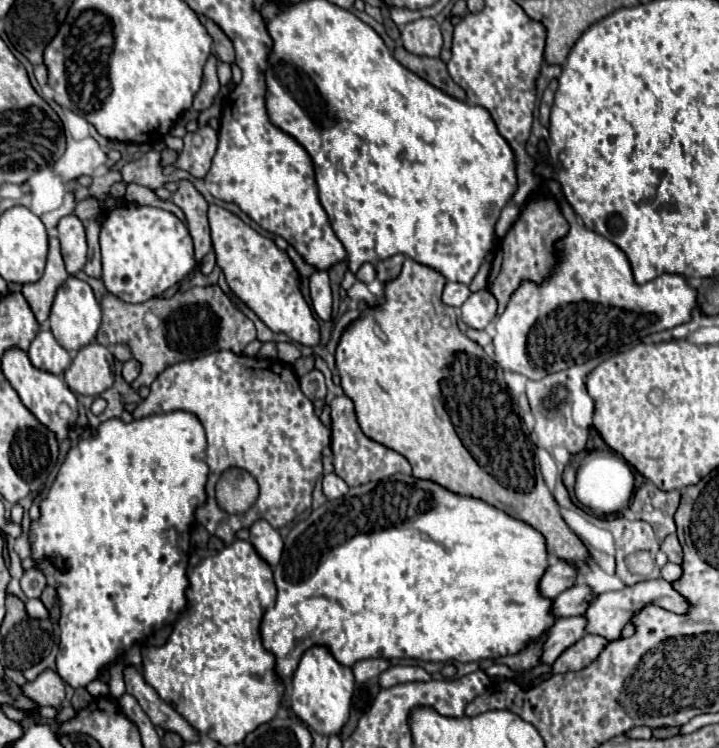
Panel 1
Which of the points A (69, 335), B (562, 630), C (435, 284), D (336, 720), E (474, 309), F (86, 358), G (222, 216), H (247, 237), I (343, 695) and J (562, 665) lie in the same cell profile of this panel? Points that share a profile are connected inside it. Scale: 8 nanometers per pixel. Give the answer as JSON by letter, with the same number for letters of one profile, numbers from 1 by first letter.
{"A":1,"B":2,"C":3,"D":4,"E":5,"F":6,"G":7,"H":7,"I":4,"J":8}

